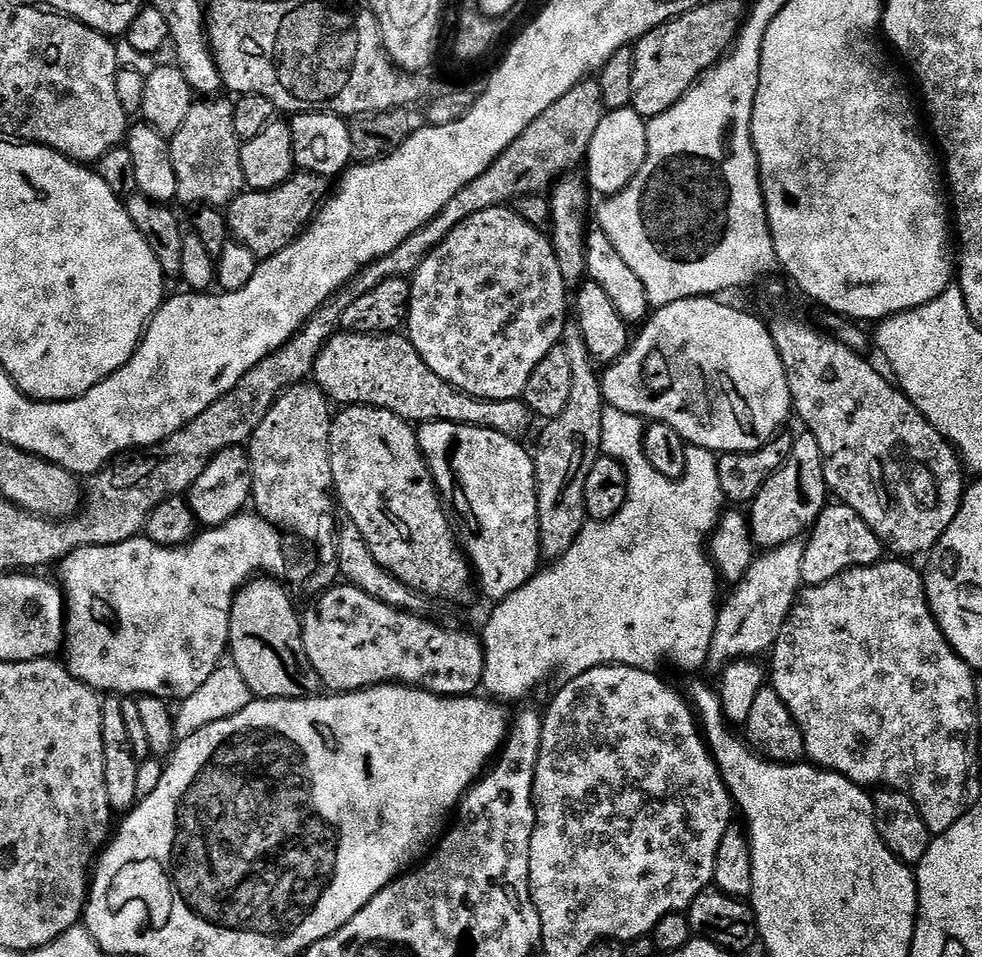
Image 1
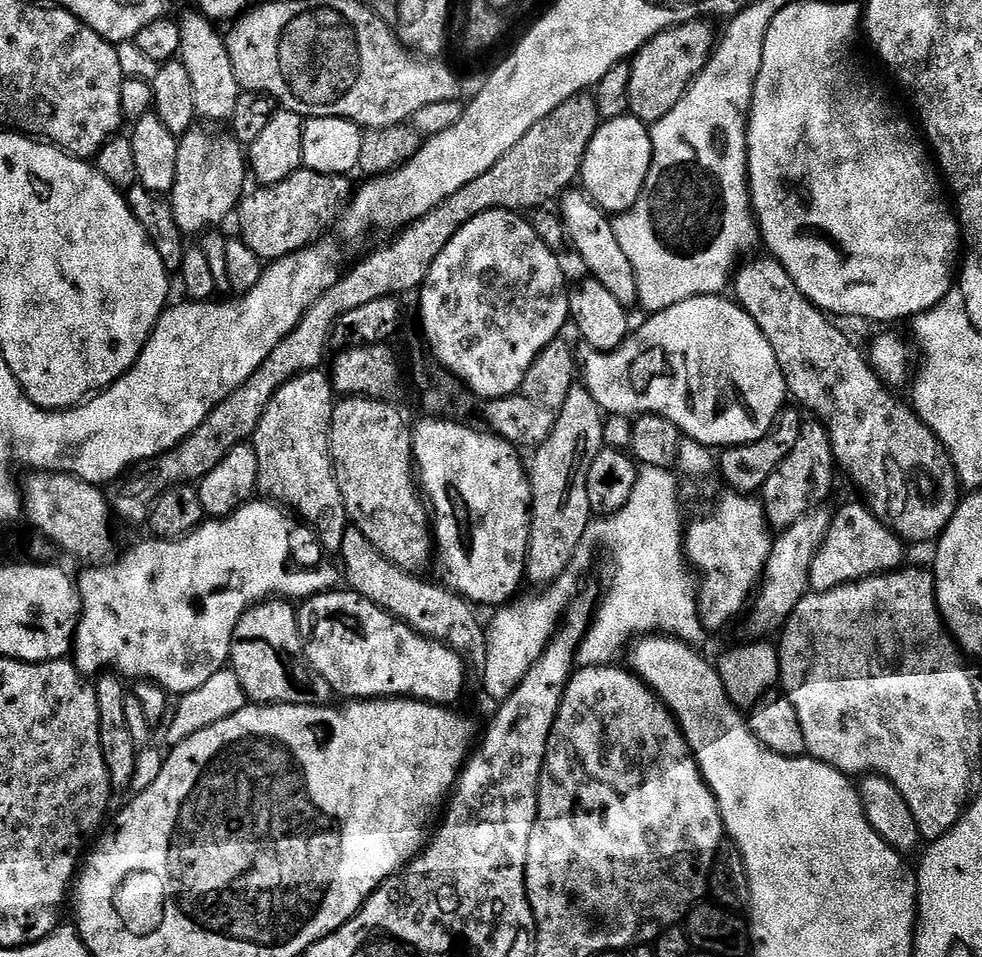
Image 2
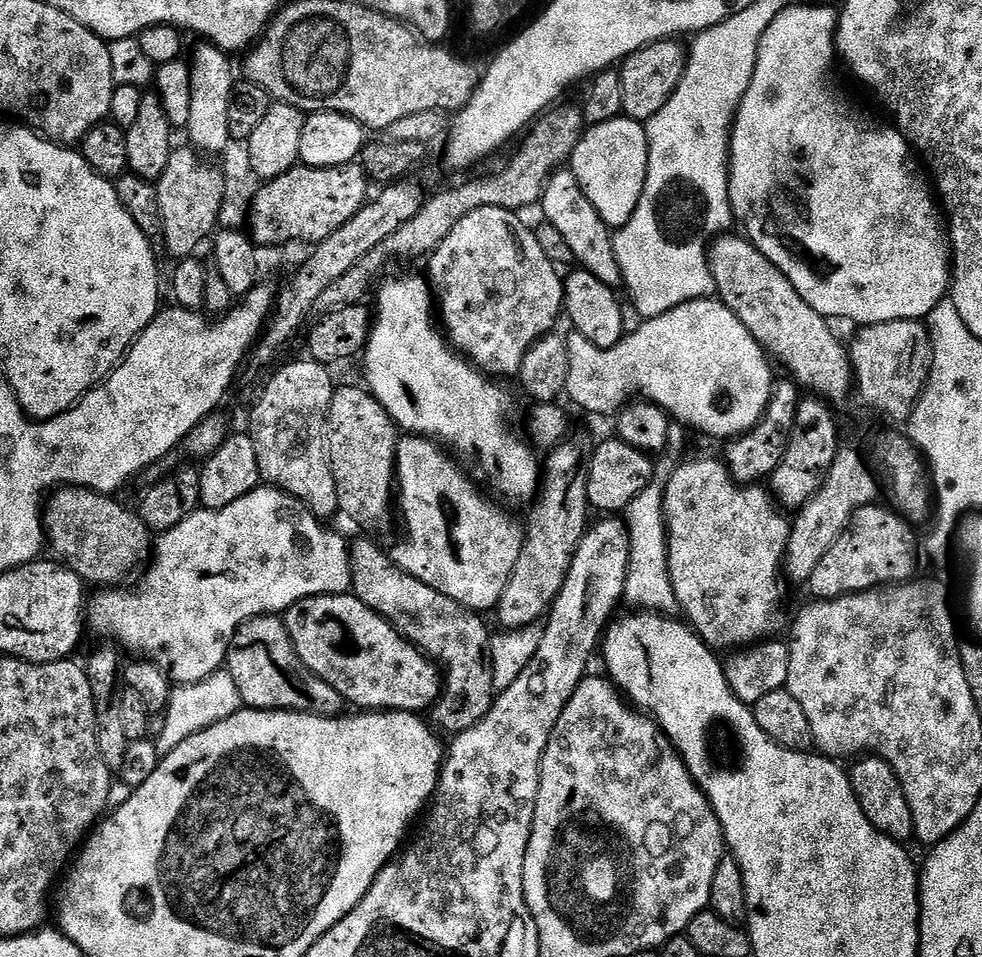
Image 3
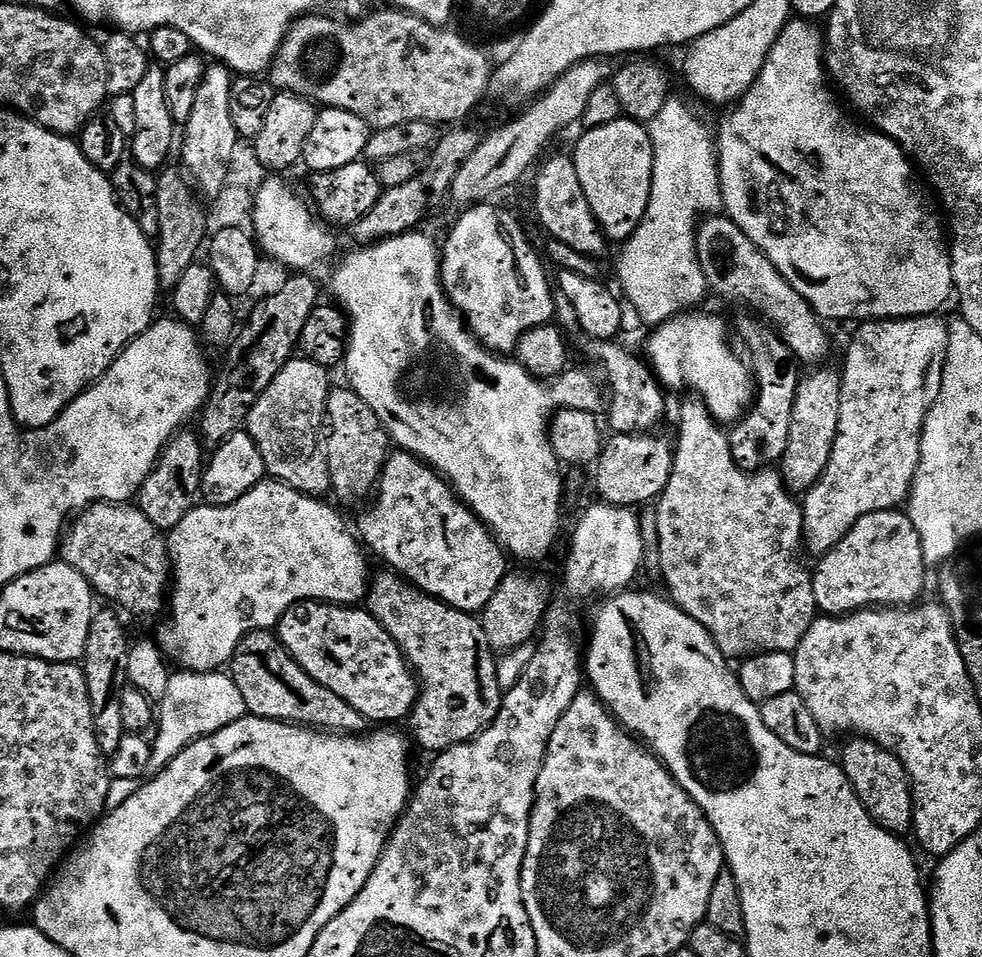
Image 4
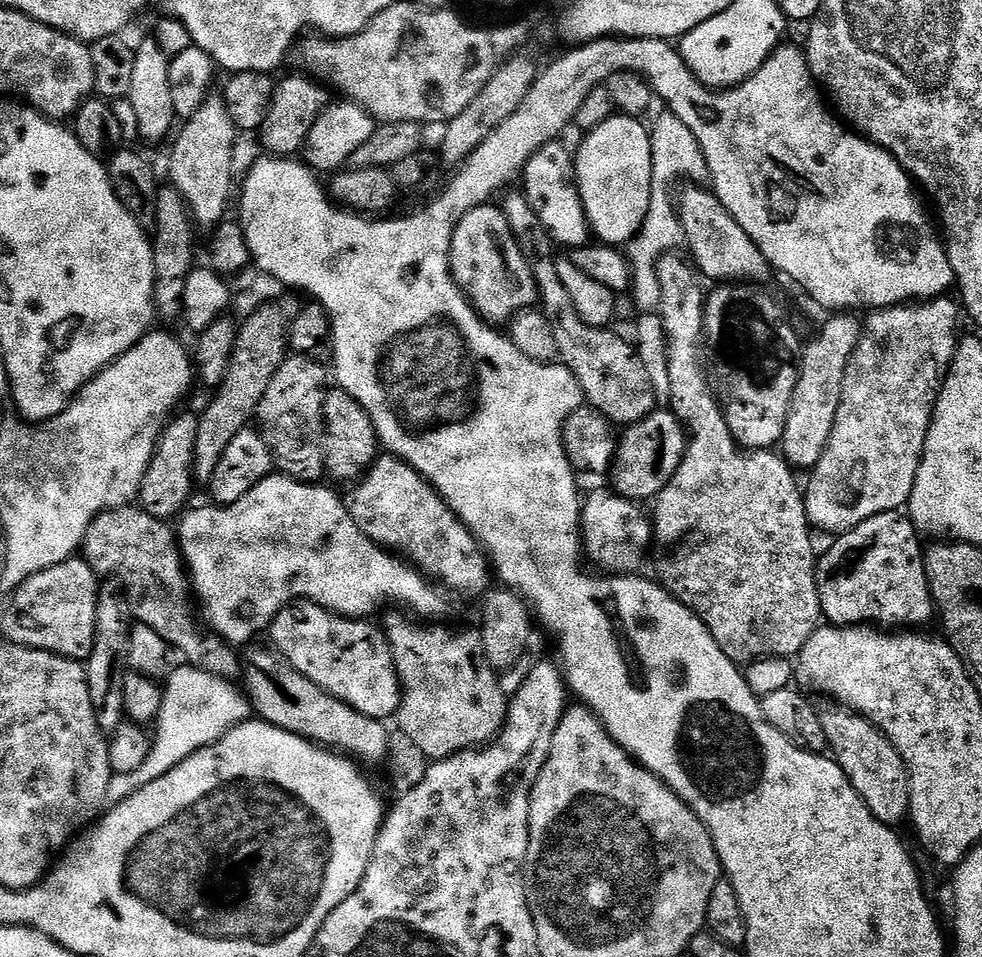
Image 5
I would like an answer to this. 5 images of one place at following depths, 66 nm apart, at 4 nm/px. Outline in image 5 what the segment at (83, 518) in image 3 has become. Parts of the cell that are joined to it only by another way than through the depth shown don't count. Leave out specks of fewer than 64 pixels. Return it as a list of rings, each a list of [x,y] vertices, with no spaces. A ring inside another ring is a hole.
[[[139,506],[101,512],[86,530],[82,559],[97,577],[118,582],[131,619],[137,624],[150,626],[154,634],[168,643],[169,649],[176,651],[177,648],[191,667],[218,677],[239,677],[242,660],[236,657],[237,649],[225,644],[215,634],[204,637],[200,633],[202,624],[194,607],[194,593],[178,549],[177,537],[168,527],[165,521],[154,519]]]

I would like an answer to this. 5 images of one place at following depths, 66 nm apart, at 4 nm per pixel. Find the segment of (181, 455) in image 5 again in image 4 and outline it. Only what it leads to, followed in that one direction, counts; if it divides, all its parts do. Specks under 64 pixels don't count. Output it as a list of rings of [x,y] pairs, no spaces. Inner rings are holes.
[[[181,430],[164,445],[164,450],[160,454],[160,459],[156,461],[156,466],[152,473],[145,478],[140,485],[138,493],[138,507],[154,526],[161,530],[171,530],[190,514],[193,508],[197,507],[200,496],[200,479],[204,476],[204,456],[202,440],[195,431]]]

